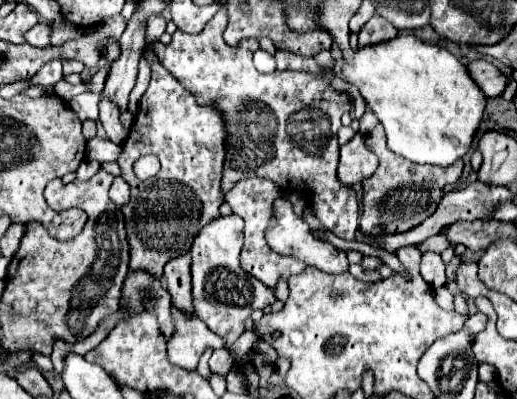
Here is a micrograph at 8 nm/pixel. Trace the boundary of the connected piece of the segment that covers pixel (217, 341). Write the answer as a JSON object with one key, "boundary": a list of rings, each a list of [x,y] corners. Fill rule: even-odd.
{"boundary":[[[172,306],[172,322],[176,332],[168,338],[168,360],[172,364],[194,370],[206,348],[222,348],[224,342],[198,316],[184,316],[176,306]]]}

